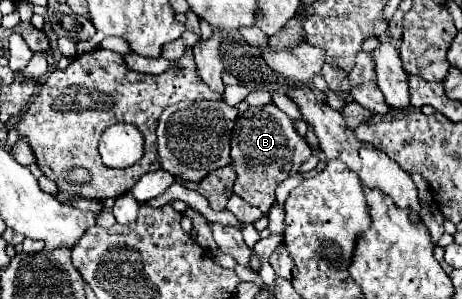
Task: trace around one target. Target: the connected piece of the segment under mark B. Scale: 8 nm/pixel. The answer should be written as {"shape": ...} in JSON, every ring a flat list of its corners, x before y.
{"shape":[[269,103,263,107,249,107,237,117,231,133,231,165,237,173,233,193,267,213,275,203,275,187,289,177,289,173,283,171,283,165,291,163,291,169,299,169,309,155,311,149,307,141,297,133,289,115,285,115,277,105]]}

